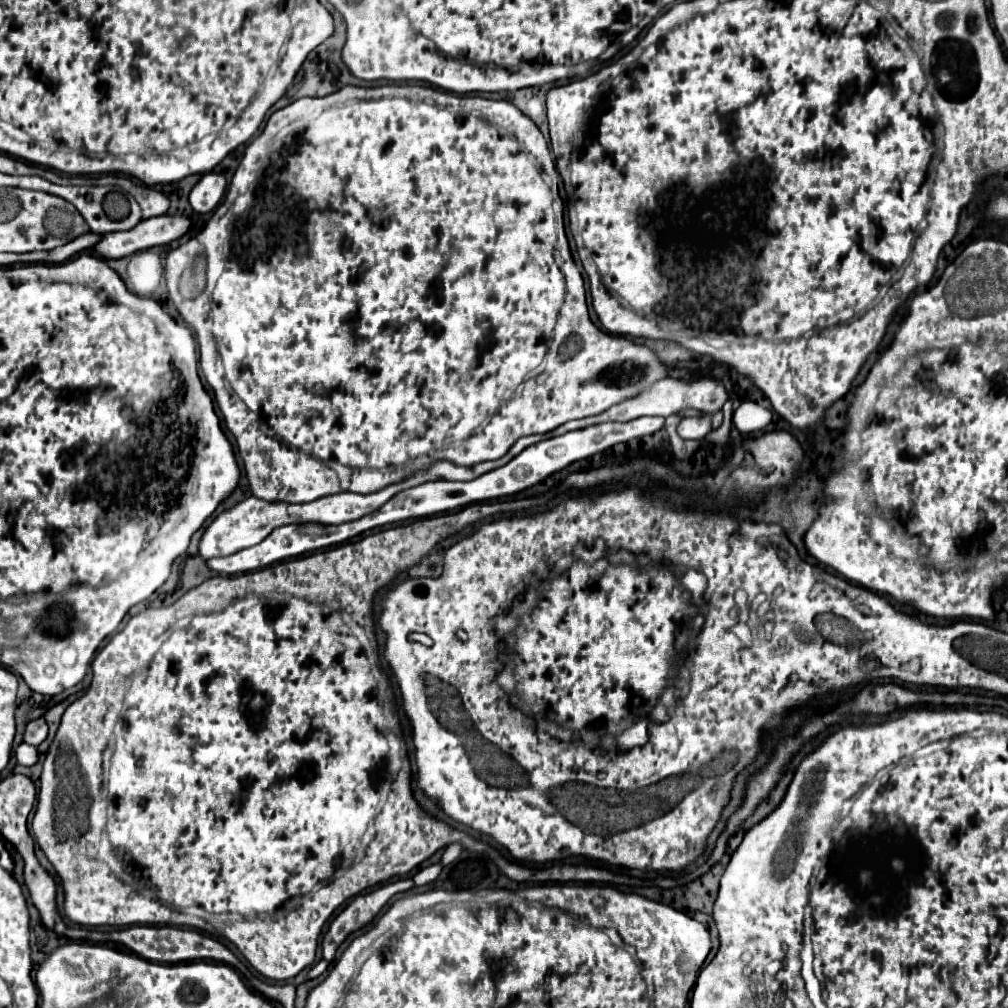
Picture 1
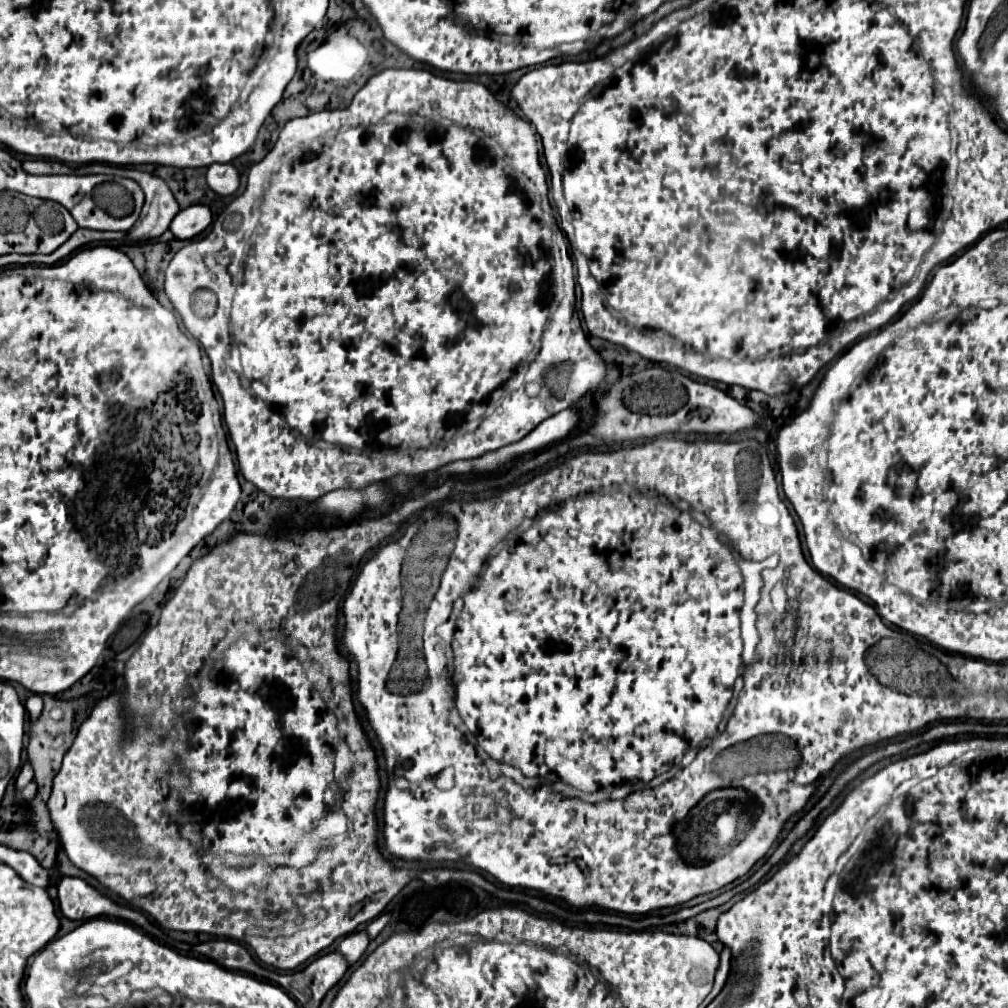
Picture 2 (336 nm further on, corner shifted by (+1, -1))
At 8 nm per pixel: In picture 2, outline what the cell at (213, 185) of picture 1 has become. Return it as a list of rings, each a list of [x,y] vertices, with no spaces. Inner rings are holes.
[[[213,164],[207,170],[207,184],[221,196],[229,196],[239,188],[239,172],[233,164]]]

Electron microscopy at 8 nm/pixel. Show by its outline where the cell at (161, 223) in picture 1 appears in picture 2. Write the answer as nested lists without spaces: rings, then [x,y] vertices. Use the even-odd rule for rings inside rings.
[[[195,204],[189,206],[185,210],[181,210],[173,222],[171,222],[171,232],[175,234],[175,238],[179,240],[191,240],[197,234],[201,234],[213,220],[213,214],[209,210],[209,206],[203,204]]]

